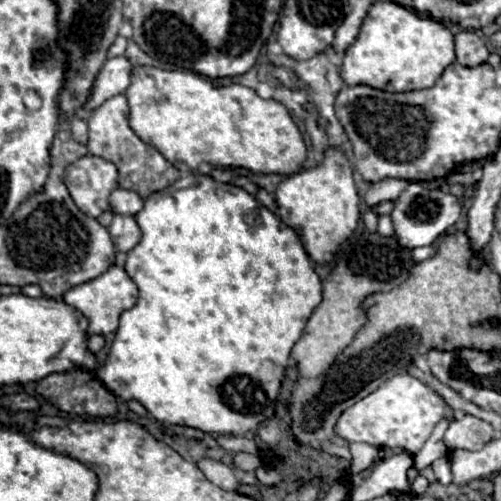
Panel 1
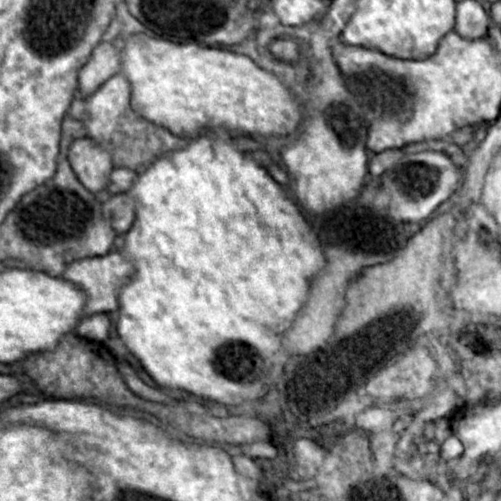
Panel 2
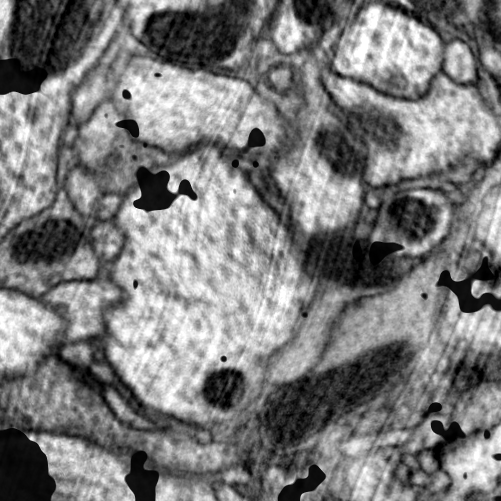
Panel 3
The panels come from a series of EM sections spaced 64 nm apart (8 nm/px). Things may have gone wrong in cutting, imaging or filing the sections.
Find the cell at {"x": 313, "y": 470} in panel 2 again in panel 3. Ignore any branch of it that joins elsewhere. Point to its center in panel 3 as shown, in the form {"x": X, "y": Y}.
{"x": 274, "y": 478}

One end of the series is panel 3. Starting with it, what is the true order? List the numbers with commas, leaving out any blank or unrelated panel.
3, 2, 1

